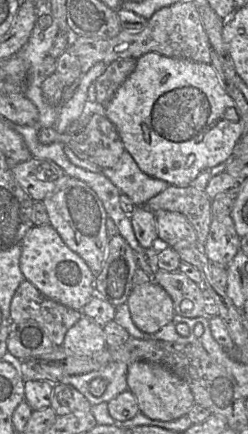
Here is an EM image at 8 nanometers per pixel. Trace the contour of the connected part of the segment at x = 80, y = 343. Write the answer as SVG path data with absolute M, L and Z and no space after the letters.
M83 316L67 331L62 346L77 357L97 355L107 348L104 328Z

